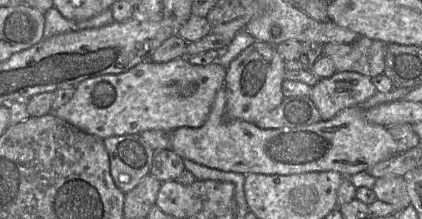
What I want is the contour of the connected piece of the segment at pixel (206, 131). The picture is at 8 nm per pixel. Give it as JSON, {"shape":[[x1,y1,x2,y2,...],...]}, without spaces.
{"shape":[[220,88,205,124,198,128,180,127,170,132,170,150,180,157,196,163,217,168,223,171,234,171,247,175,258,173,266,175,291,175,307,172,336,171,344,178,359,172,369,172,377,163,399,154,397,141,388,132,387,127,372,123,366,118,366,111,370,108,353,106,340,111,329,120,305,126,283,127,277,129,263,129,255,123,242,120,224,120,226,109,226,90]]}

